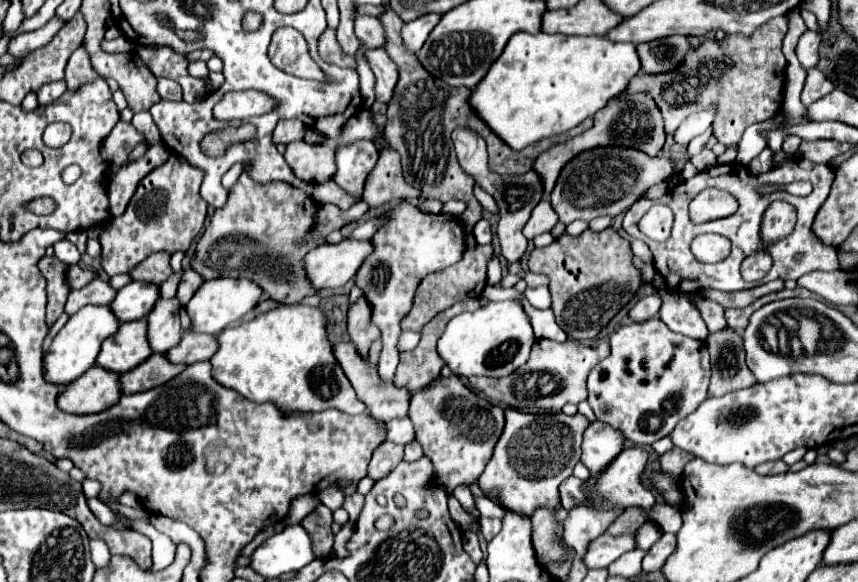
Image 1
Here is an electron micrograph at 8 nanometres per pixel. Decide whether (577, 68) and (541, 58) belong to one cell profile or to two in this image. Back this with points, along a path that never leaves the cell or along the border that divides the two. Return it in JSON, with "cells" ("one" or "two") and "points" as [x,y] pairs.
{"cells":"one","points":[[559,68]]}

